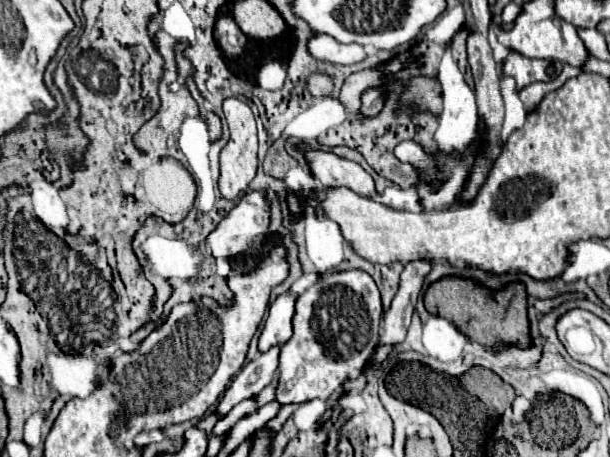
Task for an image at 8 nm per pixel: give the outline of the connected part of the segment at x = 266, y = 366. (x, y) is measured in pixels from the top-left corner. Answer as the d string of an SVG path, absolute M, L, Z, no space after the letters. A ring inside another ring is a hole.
M271 347L267 353L259 353L251 363L247 363L231 381L227 391L223 393L215 415L225 415L243 399L257 395L263 387L267 387L277 371L279 347Z

